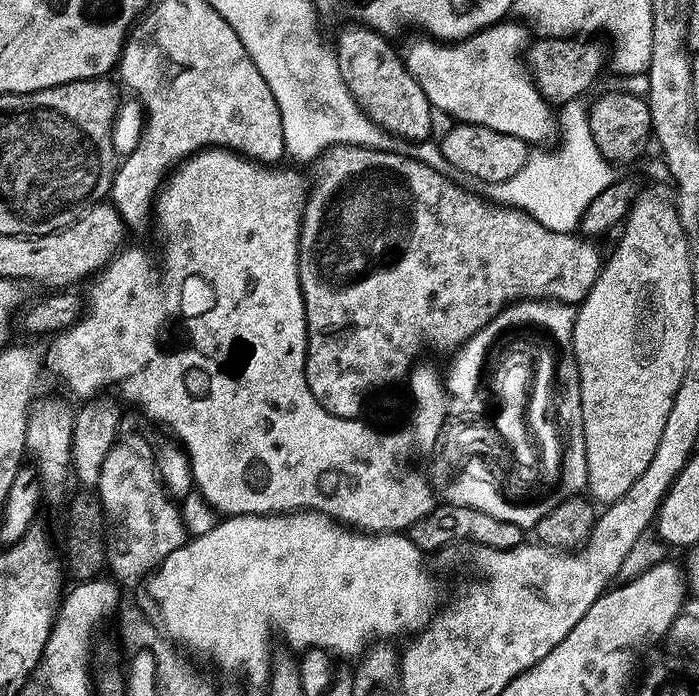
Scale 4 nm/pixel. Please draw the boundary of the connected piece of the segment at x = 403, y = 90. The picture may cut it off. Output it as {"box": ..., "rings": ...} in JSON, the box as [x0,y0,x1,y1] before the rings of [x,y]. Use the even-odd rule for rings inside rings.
{"box":[334,22,432,142],"rings":[[[352,22],[349,28],[340,32],[334,43],[336,61],[342,70],[342,78],[346,82],[349,94],[356,100],[357,106],[368,117],[384,129],[389,137],[401,136],[404,140],[419,142],[429,139],[432,132],[432,104],[422,94],[422,86],[418,86],[415,78],[408,73],[403,55],[392,49],[393,41],[380,35],[372,28],[365,28],[359,22]]]}

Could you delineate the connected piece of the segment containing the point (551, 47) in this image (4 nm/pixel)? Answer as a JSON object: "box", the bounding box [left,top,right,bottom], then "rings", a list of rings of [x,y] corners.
{"box":[526,36,606,106],"rings":[[[544,36],[536,39],[526,49],[528,71],[540,95],[553,106],[561,106],[567,100],[583,97],[583,92],[599,78],[600,71],[606,68],[606,48],[604,52],[602,45],[592,41],[595,39],[571,36]]]}

